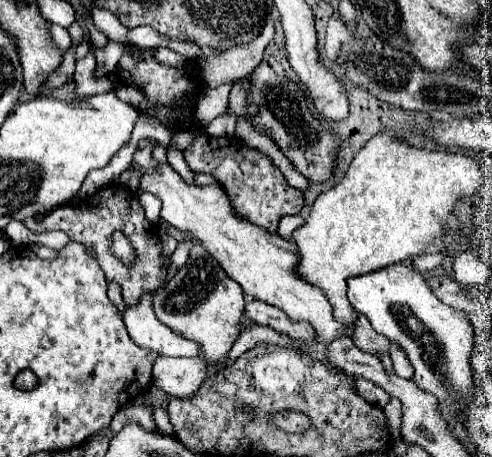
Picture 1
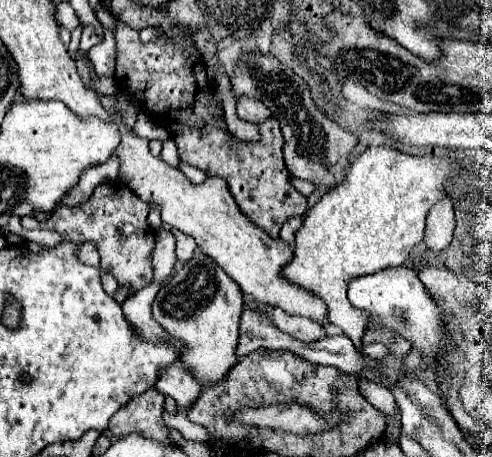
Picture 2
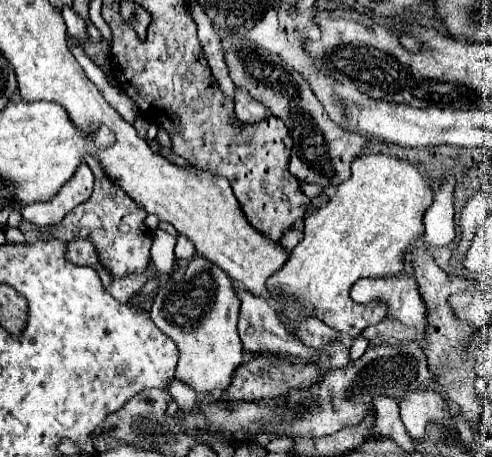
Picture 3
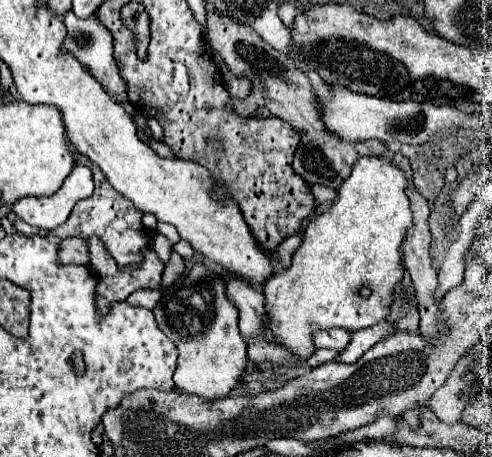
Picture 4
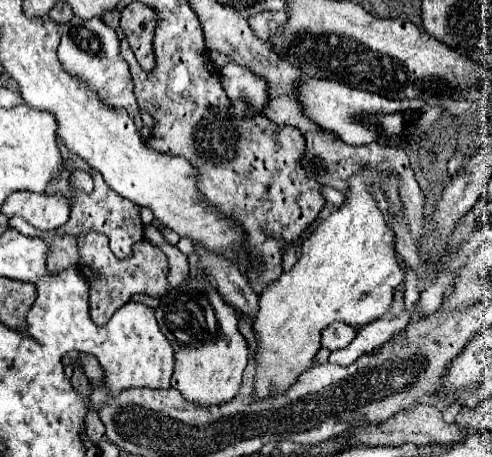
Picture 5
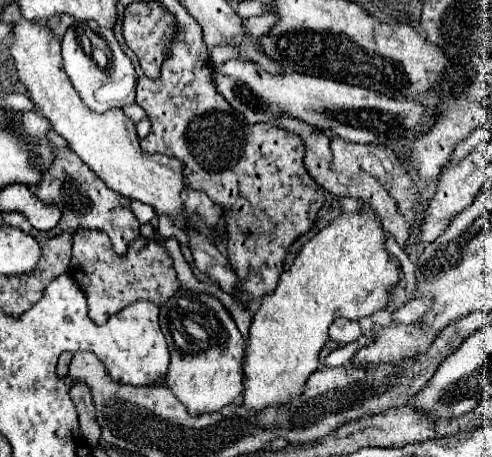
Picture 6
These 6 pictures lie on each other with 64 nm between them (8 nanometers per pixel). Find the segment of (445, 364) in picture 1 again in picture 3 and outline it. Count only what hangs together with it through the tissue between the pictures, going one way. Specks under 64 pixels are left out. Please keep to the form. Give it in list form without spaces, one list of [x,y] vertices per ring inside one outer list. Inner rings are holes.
[[[362,278],[352,288],[352,300],[358,304],[368,304],[372,300],[384,300],[388,306],[388,316],[418,330],[418,336],[426,330],[426,306],[418,292],[414,278]]]

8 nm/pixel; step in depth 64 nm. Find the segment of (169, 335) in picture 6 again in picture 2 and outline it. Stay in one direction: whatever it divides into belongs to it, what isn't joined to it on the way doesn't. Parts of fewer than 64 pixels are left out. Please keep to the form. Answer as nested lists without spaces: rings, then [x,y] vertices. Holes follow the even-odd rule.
[[[198,248],[194,258],[162,286],[152,304],[152,318],[176,340],[184,344],[180,360],[204,388],[218,384],[238,362],[238,324],[242,314],[242,292],[222,268]]]

